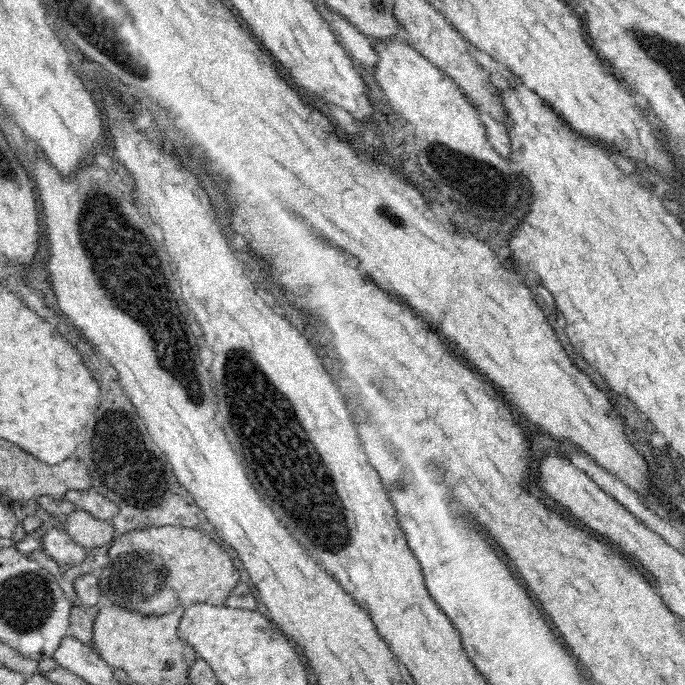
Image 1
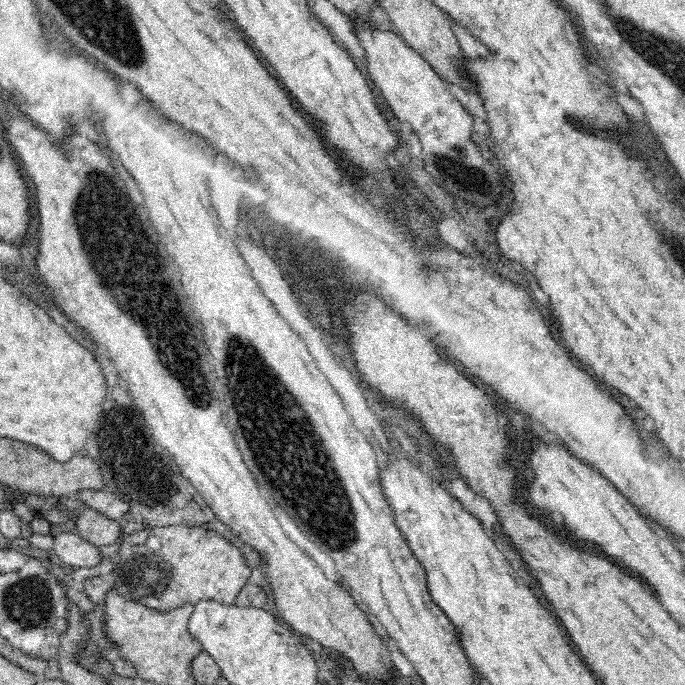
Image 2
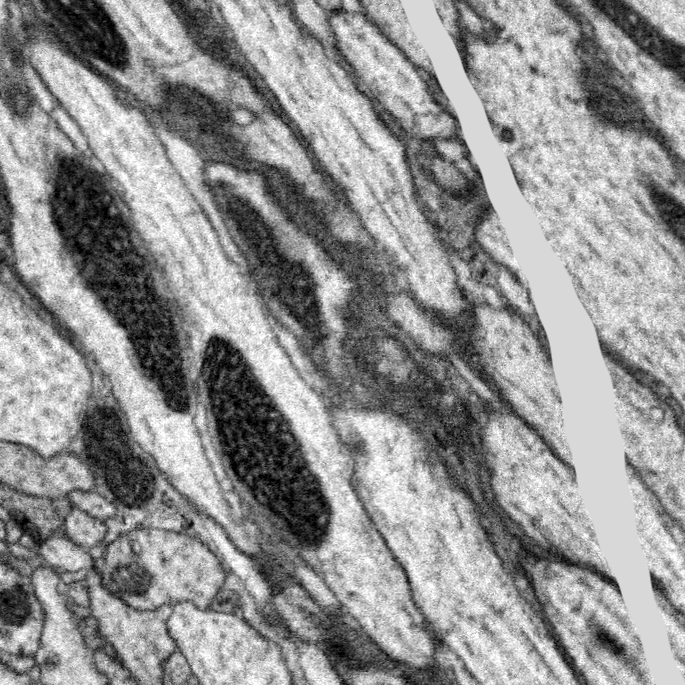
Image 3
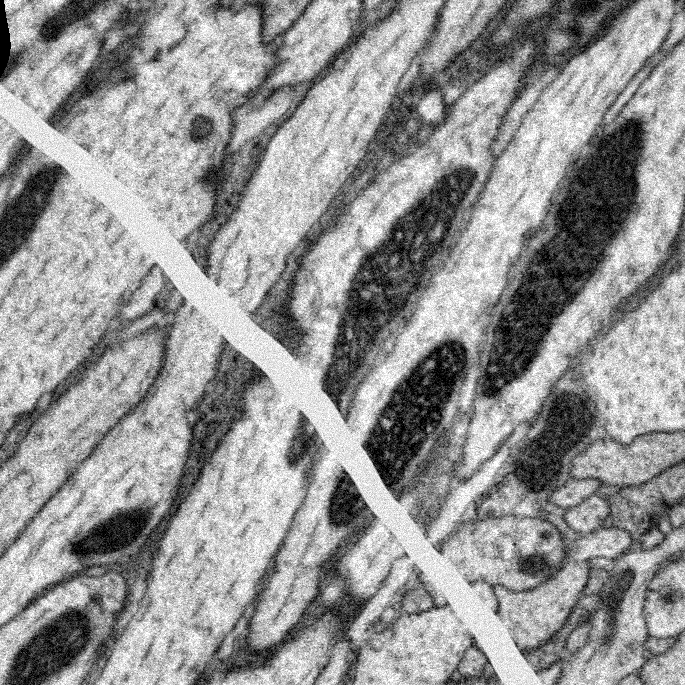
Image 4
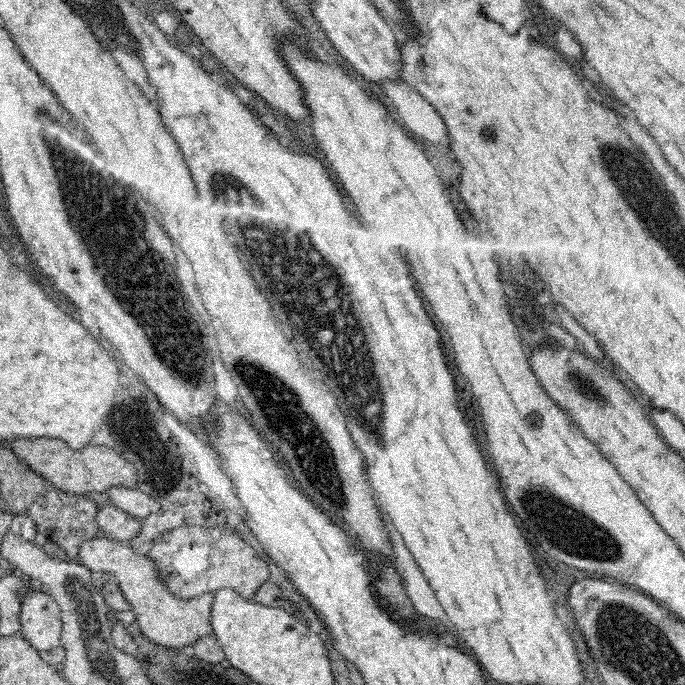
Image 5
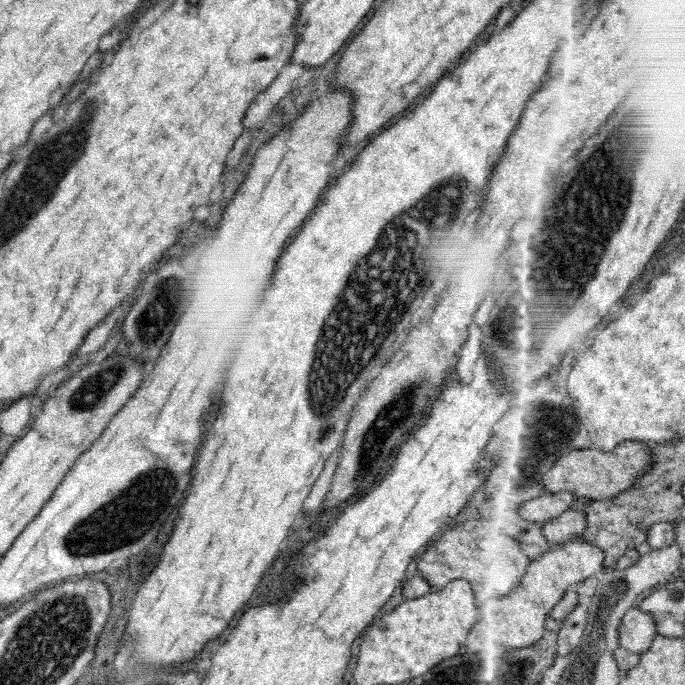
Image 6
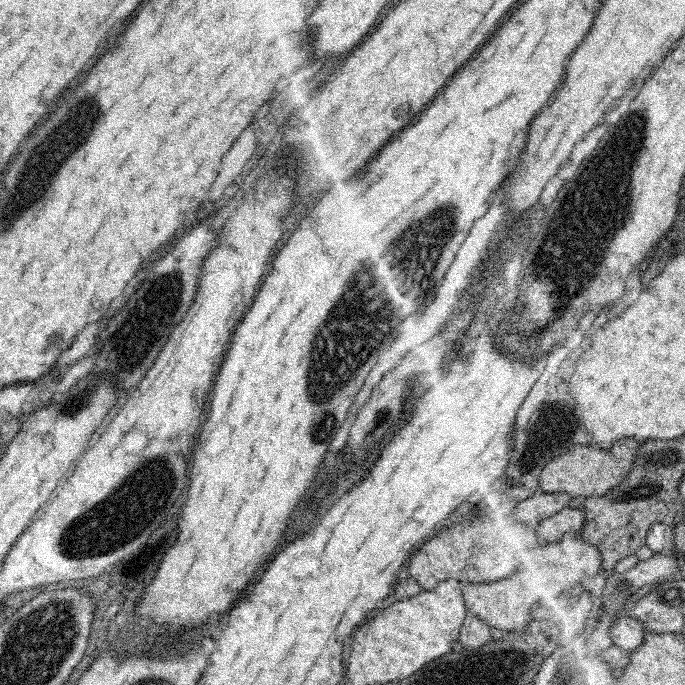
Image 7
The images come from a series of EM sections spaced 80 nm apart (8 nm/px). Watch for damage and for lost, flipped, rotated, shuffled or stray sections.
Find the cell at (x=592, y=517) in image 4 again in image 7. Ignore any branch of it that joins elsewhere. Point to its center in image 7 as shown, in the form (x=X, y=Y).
(x=569, y=520)

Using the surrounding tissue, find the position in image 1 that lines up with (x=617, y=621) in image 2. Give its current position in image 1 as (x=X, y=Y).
(x=607, y=612)

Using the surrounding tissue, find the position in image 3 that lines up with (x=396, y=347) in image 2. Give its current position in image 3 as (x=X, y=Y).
(x=379, y=347)

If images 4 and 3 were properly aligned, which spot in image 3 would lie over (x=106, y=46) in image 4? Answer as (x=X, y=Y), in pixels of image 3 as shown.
(x=593, y=52)

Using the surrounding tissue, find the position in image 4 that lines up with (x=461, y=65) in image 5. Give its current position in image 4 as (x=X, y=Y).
(x=230, y=55)

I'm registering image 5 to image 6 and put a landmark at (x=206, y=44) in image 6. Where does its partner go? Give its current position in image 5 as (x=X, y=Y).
(x=474, y=50)

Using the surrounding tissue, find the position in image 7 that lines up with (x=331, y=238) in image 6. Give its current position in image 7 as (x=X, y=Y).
(x=327, y=239)

